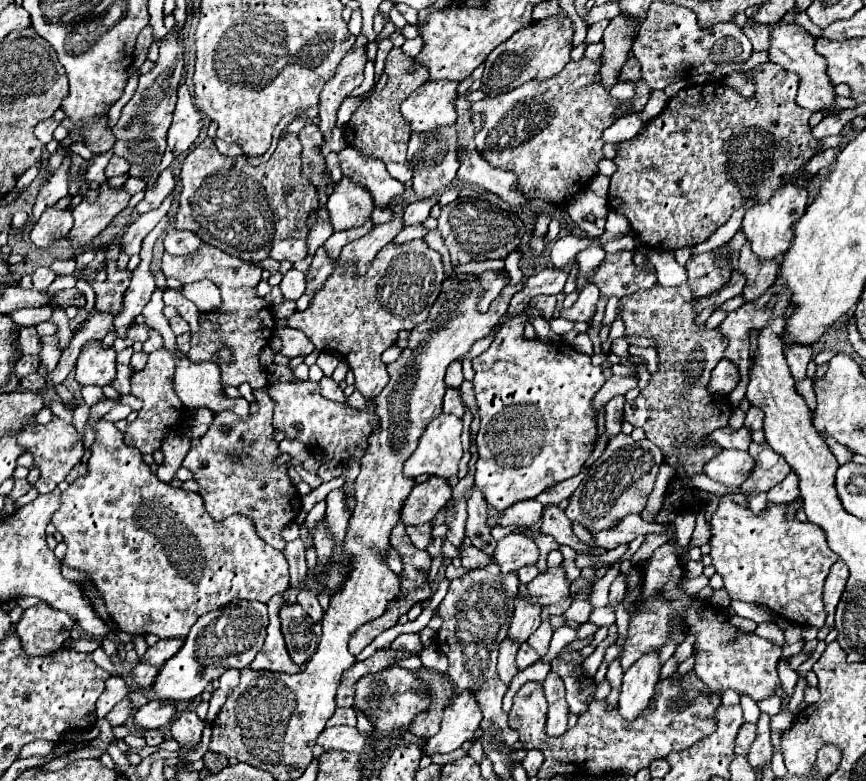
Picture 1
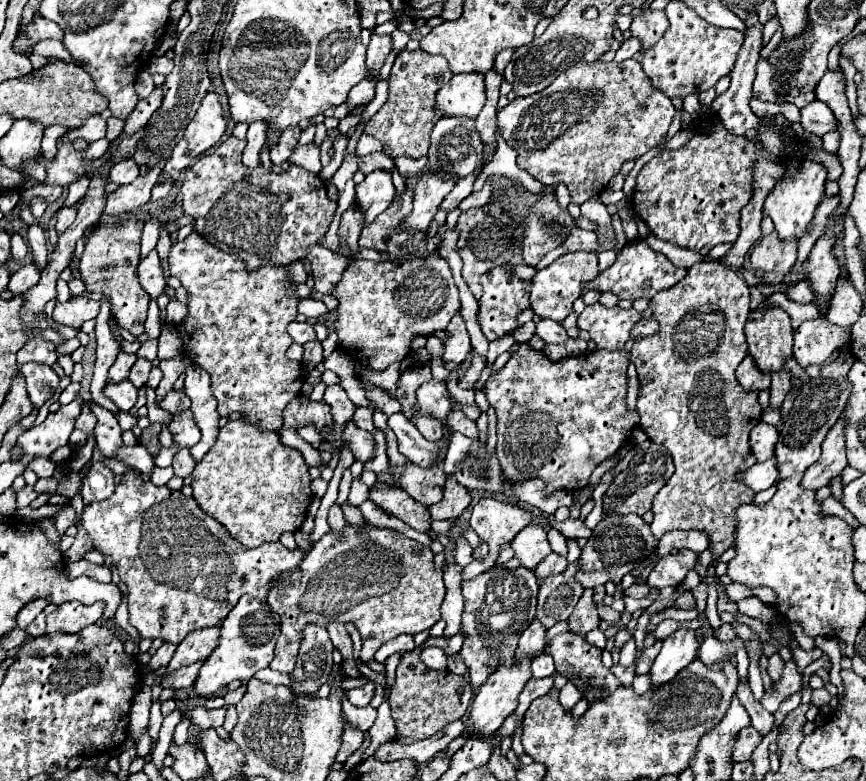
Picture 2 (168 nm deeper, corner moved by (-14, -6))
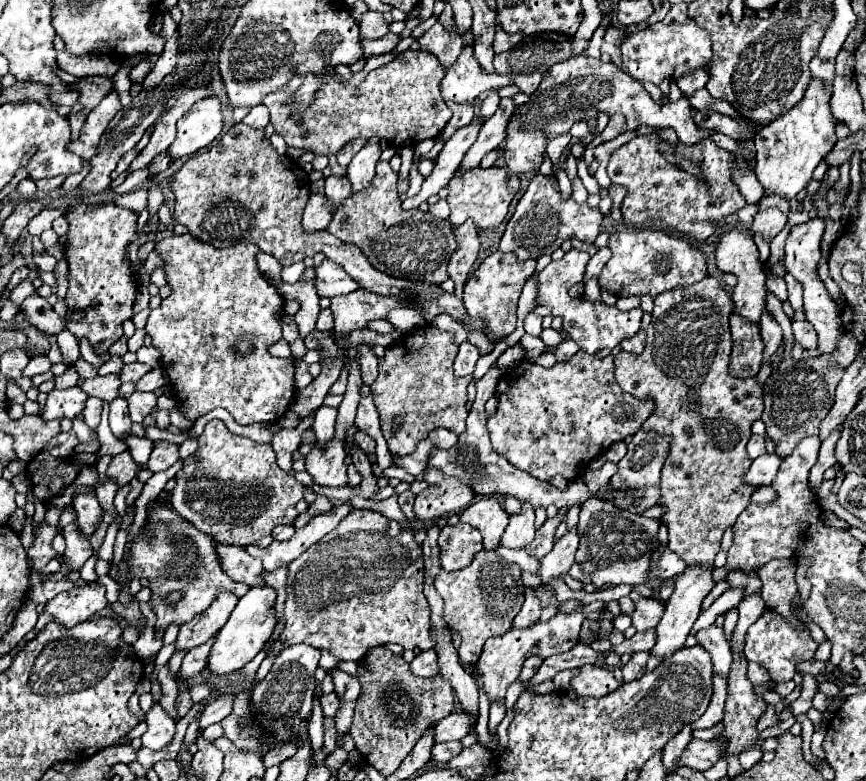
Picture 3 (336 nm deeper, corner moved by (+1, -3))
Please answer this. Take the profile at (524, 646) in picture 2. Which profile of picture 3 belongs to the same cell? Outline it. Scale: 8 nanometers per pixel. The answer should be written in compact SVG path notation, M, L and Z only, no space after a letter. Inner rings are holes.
M527 587L527 589L525 589L525 603L523 603L521 611L519 611L517 617L515 617L513 627L519 627L519 629L529 627L533 621L539 621L539 613L541 613L541 601L539 601L539 597L535 595L535 589Z

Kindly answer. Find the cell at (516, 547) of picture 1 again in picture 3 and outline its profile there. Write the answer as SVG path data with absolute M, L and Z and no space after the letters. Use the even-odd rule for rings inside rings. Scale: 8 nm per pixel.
M523 503L521 511L509 517L509 525L501 537L501 545L509 549L523 549L525 545L529 545L535 539L533 521L535 521L535 509L531 507L531 503Z

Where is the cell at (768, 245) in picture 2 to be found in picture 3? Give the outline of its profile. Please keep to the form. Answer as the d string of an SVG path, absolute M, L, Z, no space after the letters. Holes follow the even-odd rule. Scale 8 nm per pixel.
M769 207L765 211L759 211L753 219L751 231L753 233L763 233L763 239L771 241L787 223L787 215L781 213L777 207Z

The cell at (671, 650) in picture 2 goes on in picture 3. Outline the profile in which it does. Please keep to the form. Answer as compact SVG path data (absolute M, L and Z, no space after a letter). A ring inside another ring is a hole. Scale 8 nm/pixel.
M697 563L697 565L687 565L687 569L677 575L677 579L673 583L673 595L665 603L665 613L663 613L659 625L655 627L657 629L657 643L651 649L651 655L661 657L661 659L667 659L667 657L671 657L675 651L679 651L683 647L683 643L685 643L685 639L687 639L693 623L697 621L697 617L701 613L703 599L715 587L713 569L715 569L713 563L707 563L707 565Z

